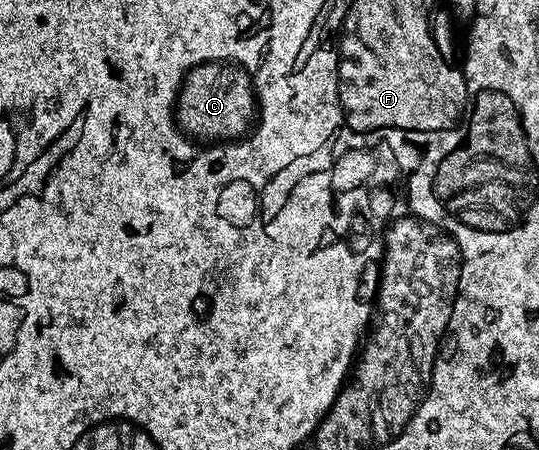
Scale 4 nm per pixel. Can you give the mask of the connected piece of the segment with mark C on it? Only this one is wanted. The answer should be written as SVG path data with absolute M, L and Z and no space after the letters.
M202 62L200 66L193 67L183 79L175 103L175 121L182 131L192 132L198 139L209 138L201 140L237 140L250 133L258 106L253 79L242 67Z

